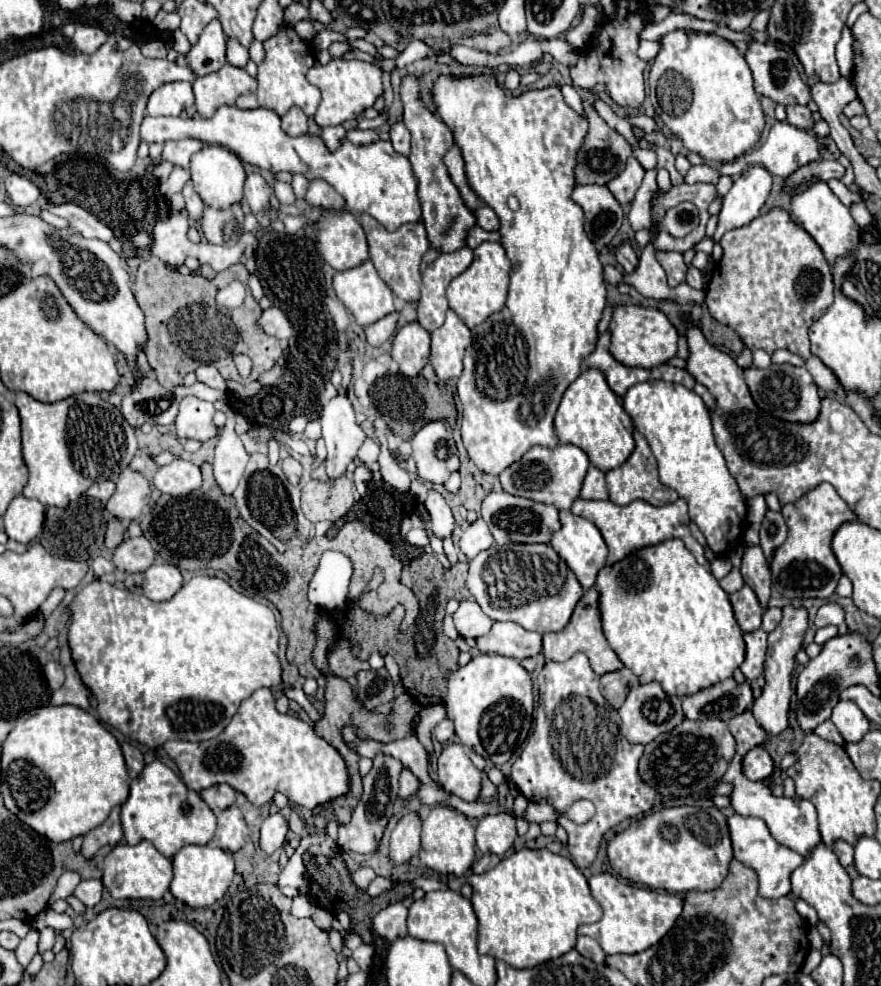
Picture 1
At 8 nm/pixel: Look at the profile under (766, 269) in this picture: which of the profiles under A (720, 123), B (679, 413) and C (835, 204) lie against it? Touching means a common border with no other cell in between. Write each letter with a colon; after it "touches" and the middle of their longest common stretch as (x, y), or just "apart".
A: apart
B: apart
C: touches (811, 237)

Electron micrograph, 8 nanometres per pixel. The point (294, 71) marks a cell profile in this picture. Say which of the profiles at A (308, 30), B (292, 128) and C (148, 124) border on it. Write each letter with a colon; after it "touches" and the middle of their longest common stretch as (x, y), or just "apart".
A: touches (301, 37)
B: touches (298, 107)
C: touches (259, 107)

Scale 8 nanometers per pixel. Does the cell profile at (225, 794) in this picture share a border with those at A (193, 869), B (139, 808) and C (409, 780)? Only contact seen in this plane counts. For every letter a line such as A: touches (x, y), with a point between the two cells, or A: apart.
A: apart
B: touches (206, 803)
C: apart

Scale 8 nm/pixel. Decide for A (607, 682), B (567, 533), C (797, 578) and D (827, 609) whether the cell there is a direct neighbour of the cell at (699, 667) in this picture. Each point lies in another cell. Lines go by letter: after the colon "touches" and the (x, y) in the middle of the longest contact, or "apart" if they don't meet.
A: touches (633, 673)
B: touches (598, 572)
C: apart
D: apart

